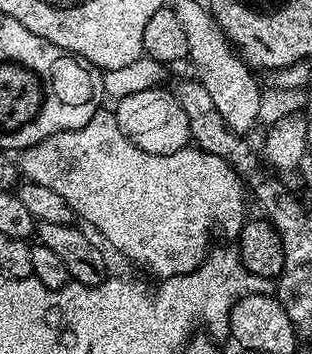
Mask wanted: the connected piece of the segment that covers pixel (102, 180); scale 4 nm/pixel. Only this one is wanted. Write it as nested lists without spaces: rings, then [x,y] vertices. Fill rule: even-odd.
[[[111,109],[96,111],[81,129],[53,133],[33,144],[18,156],[17,162],[26,182],[45,185],[45,189],[53,189],[59,196],[65,197],[72,212],[78,218],[80,215],[84,224],[92,223],[107,238],[108,248],[111,246],[135,263],[143,263],[144,269],[156,275],[155,279],[159,281],[190,273],[202,265],[212,246],[211,230],[215,226],[223,227],[225,234],[238,236],[248,214],[243,204],[245,184],[221,157],[213,157],[213,153],[200,151],[194,145],[168,155],[145,153],[145,149],[133,145],[133,141],[121,133]]]

